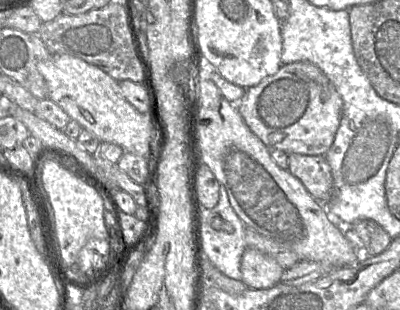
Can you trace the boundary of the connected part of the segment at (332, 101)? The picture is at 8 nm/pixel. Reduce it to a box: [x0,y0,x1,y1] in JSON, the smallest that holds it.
[236,61,343,156]

